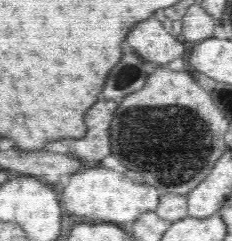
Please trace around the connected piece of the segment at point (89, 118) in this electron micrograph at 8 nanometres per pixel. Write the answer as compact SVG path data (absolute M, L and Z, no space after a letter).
M99 99L95 102L95 106L89 107L85 112L85 124L87 124L85 136L49 142L45 144L45 151L76 157L83 161L91 160L87 162L89 164L95 164L95 160L109 156L112 152L109 130L111 130L111 121L118 103L113 99Z

